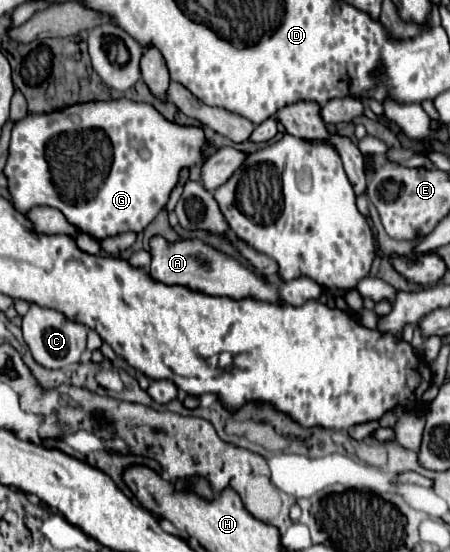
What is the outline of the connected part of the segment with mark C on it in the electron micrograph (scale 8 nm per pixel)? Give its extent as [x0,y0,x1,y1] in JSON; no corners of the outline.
[23,304,87,368]

